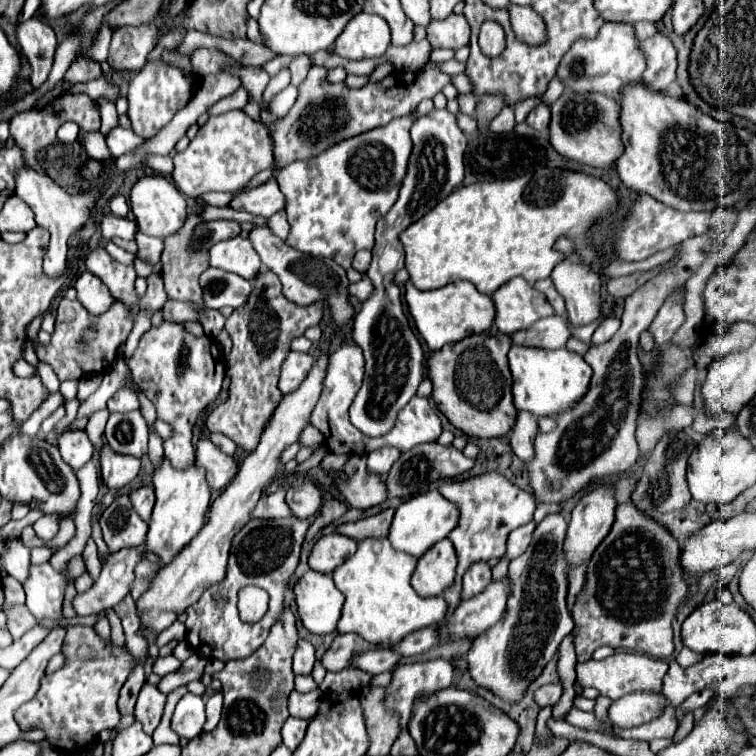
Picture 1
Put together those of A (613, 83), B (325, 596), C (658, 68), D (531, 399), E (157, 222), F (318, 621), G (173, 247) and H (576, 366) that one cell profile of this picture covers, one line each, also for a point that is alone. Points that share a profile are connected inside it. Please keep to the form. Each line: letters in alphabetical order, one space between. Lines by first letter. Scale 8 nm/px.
A
B F
C
D H
E
G

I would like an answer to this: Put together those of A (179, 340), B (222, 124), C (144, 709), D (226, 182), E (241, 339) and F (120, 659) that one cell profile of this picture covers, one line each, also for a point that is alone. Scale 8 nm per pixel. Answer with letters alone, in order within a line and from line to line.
A
B D
C
E
F

